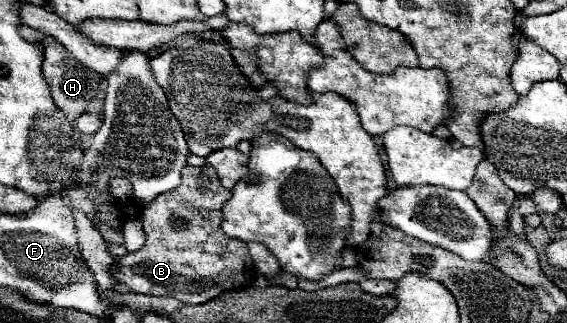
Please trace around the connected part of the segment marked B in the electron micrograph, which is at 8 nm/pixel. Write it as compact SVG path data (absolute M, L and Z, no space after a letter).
M186 165L182 169L182 183L178 189L166 191L160 197L156 197L150 205L140 209L140 221L144 225L146 233L146 245L136 253L126 253L116 261L116 267L110 269L110 275L114 281L124 283L134 293L144 295L164 295L174 297L188 305L198 305L216 299L220 293L230 289L246 289L250 287L258 273L252 265L252 257L248 253L248 247L244 241L226 237L222 231L222 205L232 197L230 191L226 191L216 175L216 169L210 165L202 167L190 167Z

